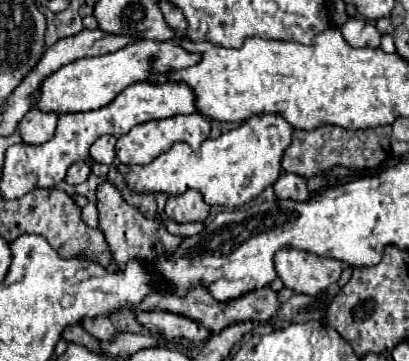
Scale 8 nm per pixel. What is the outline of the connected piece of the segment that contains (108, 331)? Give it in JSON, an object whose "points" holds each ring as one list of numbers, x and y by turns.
{"points":[[95,317,95,319,85,319,81,325,99,341,115,341,117,339,117,329,109,321,109,317]]}

